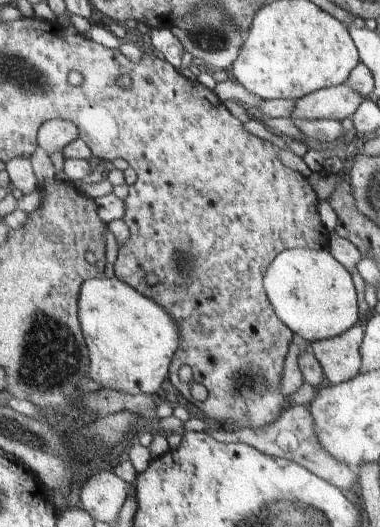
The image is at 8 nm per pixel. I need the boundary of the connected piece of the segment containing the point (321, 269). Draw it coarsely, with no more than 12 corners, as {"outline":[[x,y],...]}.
{"outline":[[328,248],[281,252],[265,289],[311,343],[360,323],[352,273]]}

